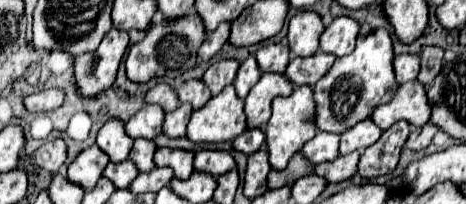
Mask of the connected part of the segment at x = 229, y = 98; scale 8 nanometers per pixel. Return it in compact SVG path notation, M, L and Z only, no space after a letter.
M225 86L203 108L195 110L187 136L195 142L225 142L237 138L247 128L243 100L237 98L235 86Z

